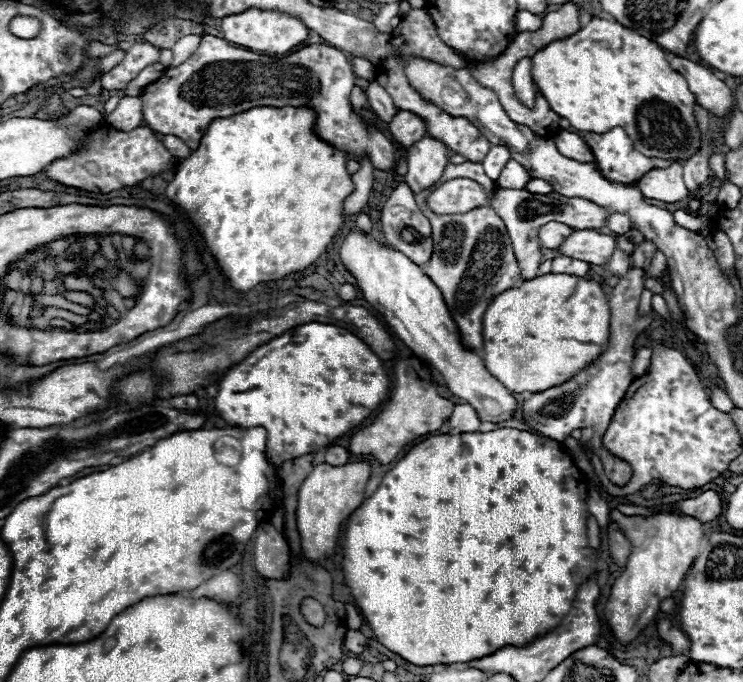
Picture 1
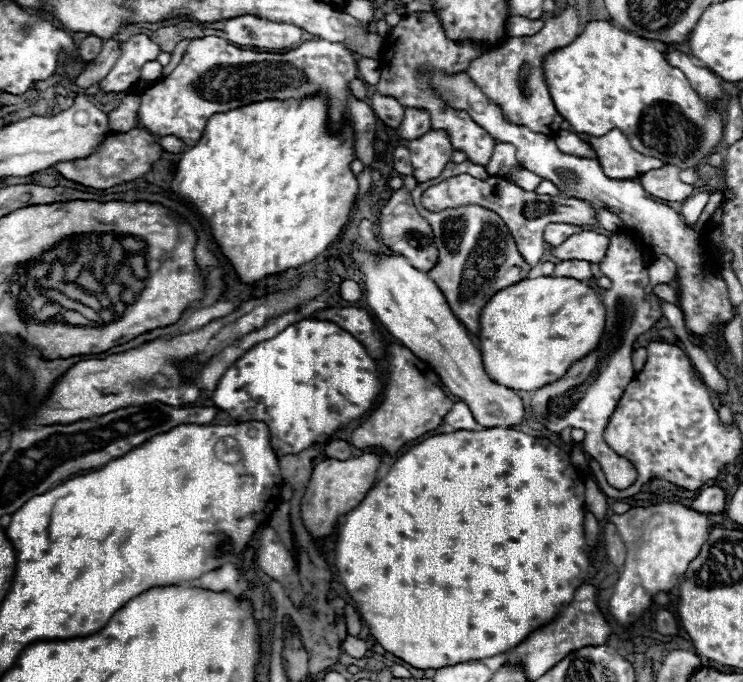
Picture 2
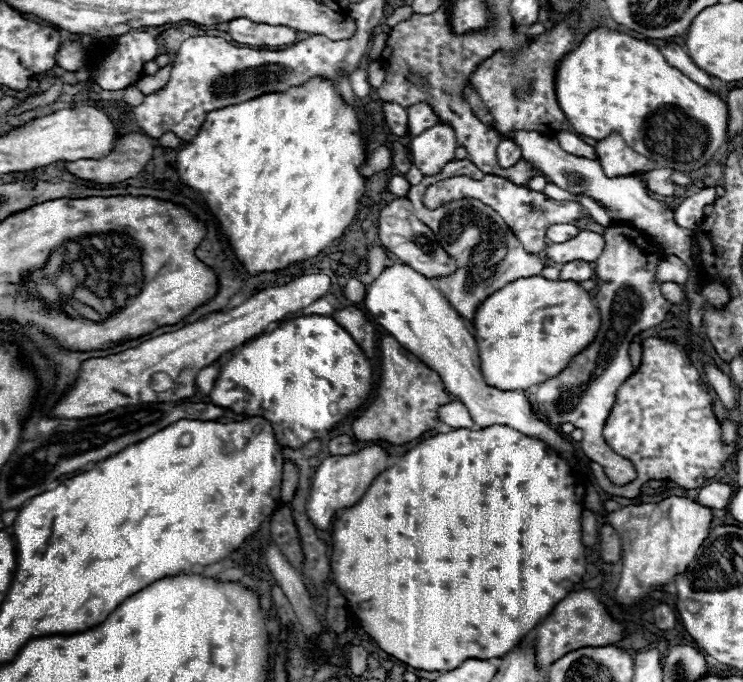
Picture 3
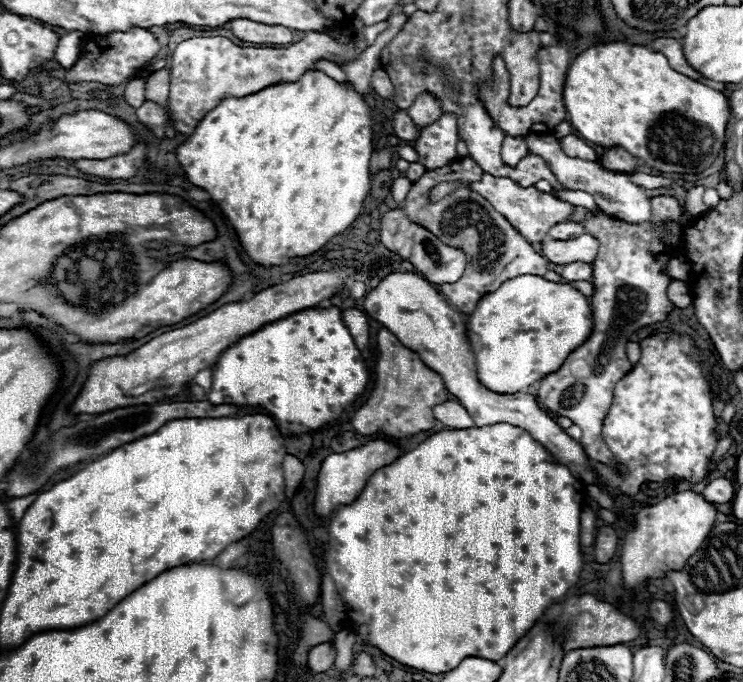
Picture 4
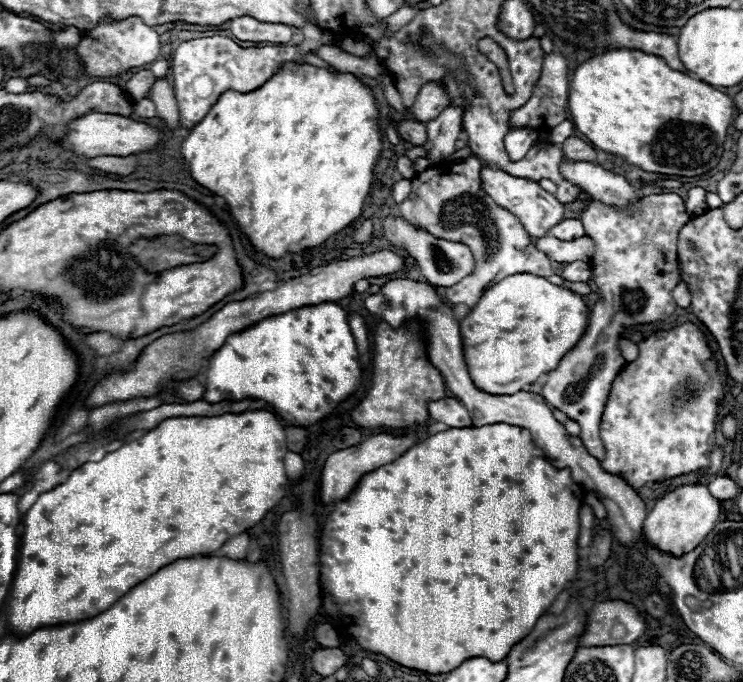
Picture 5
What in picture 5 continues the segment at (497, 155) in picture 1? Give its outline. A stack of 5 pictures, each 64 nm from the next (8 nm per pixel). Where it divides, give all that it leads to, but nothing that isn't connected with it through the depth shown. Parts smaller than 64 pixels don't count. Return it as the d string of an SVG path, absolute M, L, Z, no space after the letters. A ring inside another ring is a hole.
M524 128L524 130L510 130L504 138L504 148L510 160L522 160L526 152L532 148L534 140L538 136L538 130Z

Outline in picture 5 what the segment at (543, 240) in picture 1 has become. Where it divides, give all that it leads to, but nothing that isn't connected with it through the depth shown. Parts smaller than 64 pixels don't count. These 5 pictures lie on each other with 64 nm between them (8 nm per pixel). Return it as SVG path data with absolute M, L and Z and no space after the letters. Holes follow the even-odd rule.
M562 220L550 228L550 236L558 236L558 240L574 240L574 236L584 236L584 226L580 220Z

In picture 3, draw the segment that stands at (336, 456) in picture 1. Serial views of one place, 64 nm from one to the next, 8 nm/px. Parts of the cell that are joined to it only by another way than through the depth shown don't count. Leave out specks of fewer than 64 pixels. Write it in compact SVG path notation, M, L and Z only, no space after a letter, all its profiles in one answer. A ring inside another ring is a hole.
M336 436L328 442L328 448L330 448L332 456L346 456L346 454L356 452L360 446L350 436Z

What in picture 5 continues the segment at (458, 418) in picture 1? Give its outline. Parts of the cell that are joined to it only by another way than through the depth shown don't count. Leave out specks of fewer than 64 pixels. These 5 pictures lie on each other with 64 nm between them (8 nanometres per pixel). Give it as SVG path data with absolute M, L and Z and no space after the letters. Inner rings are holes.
M442 398L438 402L430 402L430 416L438 422L448 424L450 428L470 428L472 426L468 410L456 398Z

